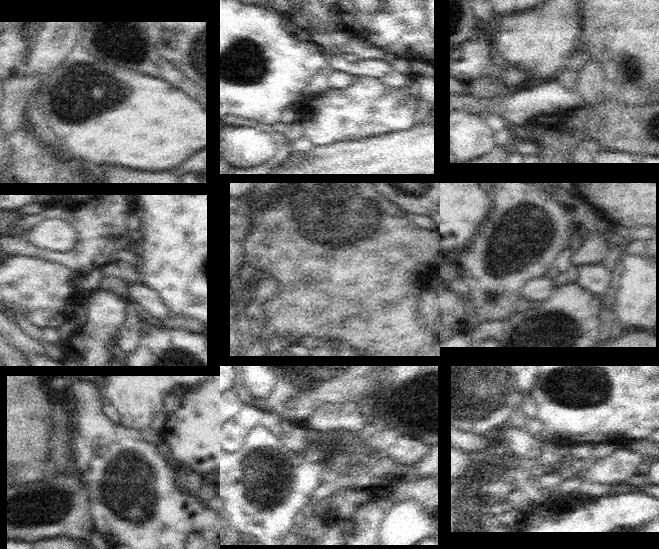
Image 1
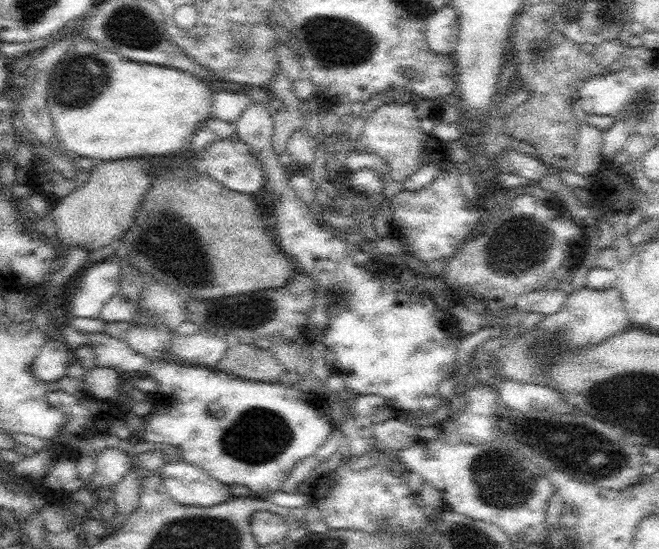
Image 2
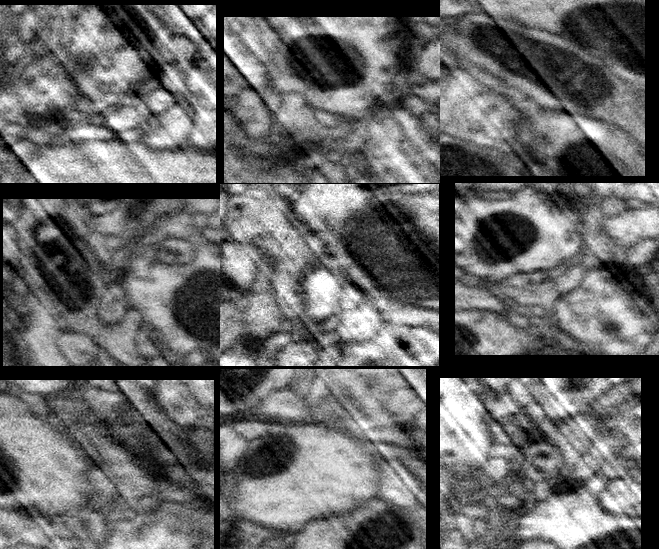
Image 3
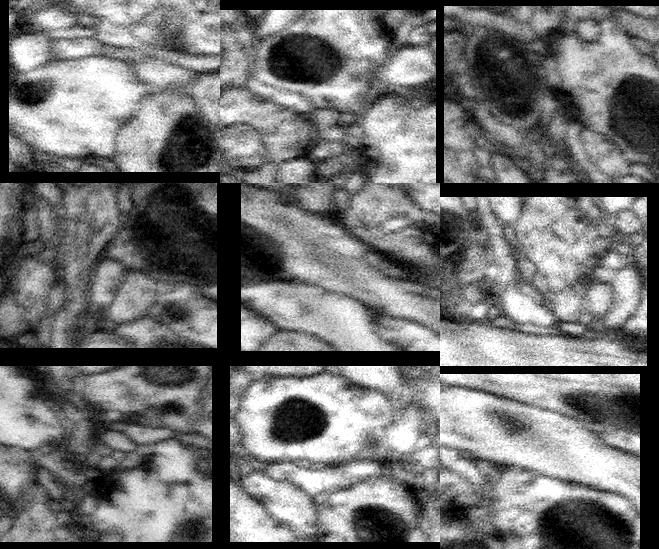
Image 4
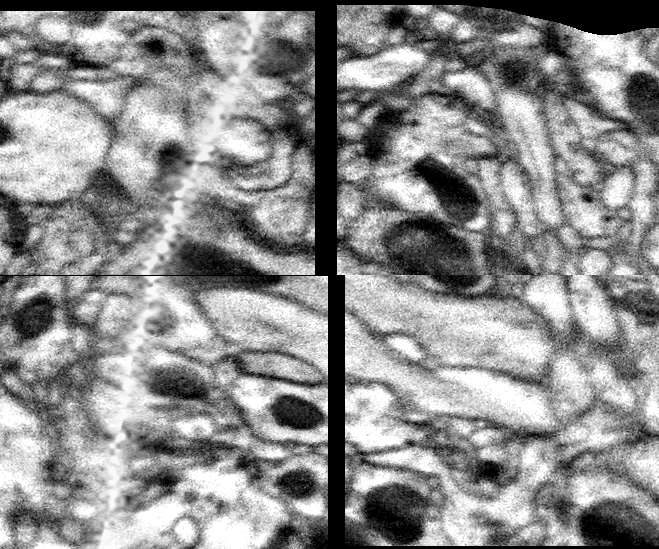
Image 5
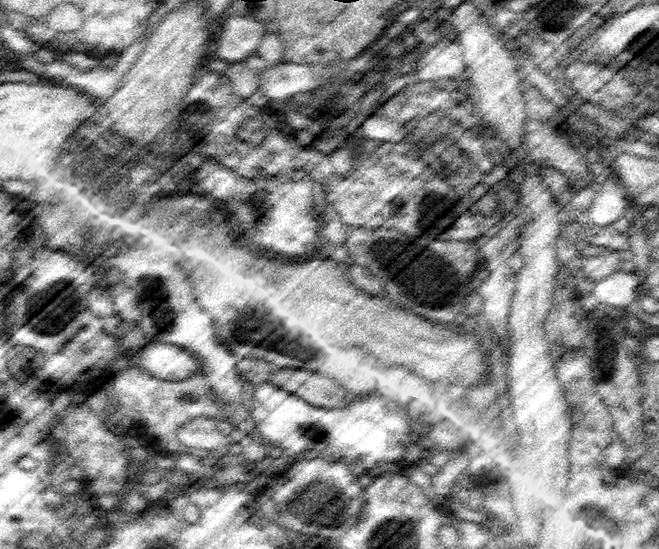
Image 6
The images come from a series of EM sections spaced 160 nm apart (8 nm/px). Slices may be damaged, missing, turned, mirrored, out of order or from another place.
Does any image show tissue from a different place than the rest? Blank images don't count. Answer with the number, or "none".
none

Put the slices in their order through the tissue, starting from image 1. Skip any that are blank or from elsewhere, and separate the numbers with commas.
1, 2, 3, 4, 5, 6

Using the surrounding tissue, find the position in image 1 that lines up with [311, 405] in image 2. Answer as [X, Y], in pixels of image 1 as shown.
[300, 35]

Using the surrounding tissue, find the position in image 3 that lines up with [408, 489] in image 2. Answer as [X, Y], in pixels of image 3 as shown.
[643, 294]

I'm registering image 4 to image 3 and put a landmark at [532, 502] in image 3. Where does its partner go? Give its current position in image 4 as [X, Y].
[105, 478]

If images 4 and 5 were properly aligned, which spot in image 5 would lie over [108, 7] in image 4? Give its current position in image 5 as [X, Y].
[86, 31]

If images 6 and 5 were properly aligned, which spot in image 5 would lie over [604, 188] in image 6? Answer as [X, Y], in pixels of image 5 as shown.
[612, 182]

